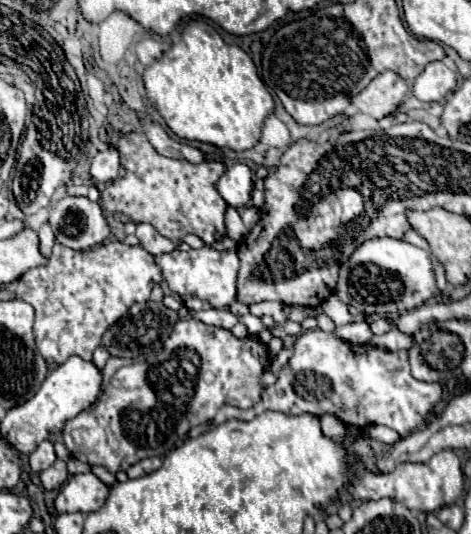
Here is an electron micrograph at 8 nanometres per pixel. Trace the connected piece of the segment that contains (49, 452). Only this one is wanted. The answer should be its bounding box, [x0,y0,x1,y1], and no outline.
[30,440,56,472]

